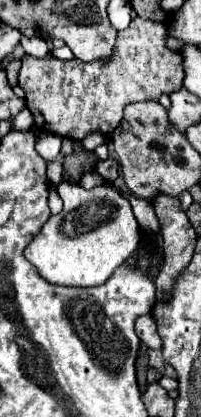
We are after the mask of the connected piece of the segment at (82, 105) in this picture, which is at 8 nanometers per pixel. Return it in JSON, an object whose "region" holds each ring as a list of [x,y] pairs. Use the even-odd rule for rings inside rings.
{"region":[[[135,17],[125,31],[117,33],[113,55],[109,55],[105,61],[97,59],[93,63],[81,63],[77,59],[61,61],[53,55],[45,55],[41,59],[25,55],[21,59],[23,67],[19,71],[19,87],[25,91],[25,103],[35,119],[35,127],[39,131],[55,133],[59,137],[69,137],[77,141],[93,131],[111,135],[123,117],[123,109],[129,103],[157,101],[161,95],[171,95],[173,91],[181,89],[181,77],[185,75],[181,69],[183,57],[181,53],[167,47],[167,37],[169,35],[167,35],[165,23]]]}

